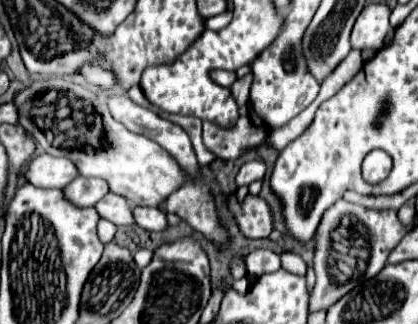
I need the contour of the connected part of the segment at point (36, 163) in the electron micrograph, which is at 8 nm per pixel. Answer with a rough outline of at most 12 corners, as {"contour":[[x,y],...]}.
{"contour":[[41,154],[25,168],[39,188],[65,188],[79,172],[69,158]]}

